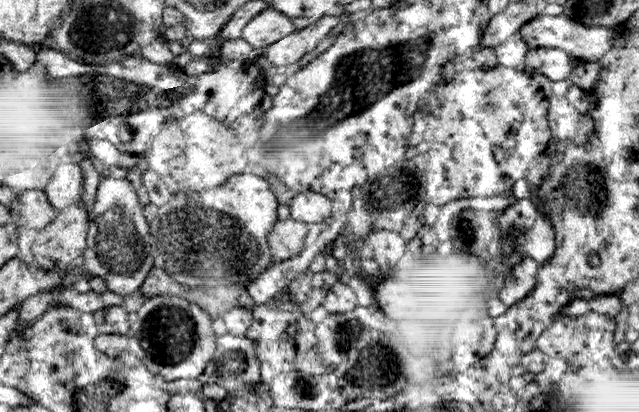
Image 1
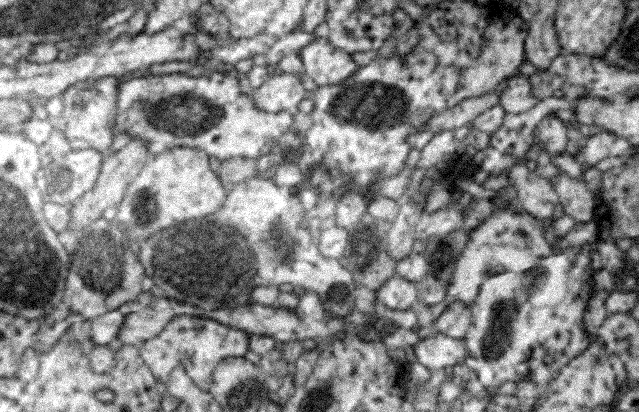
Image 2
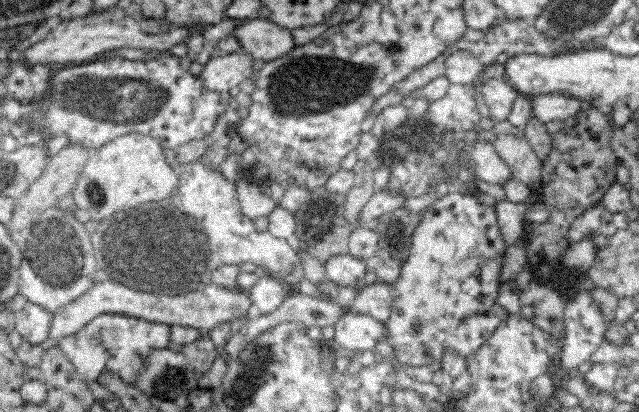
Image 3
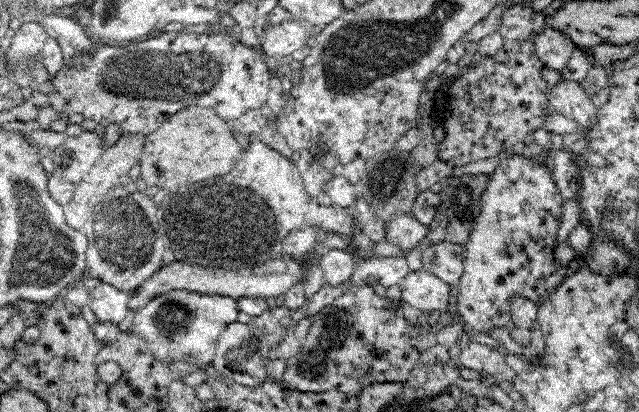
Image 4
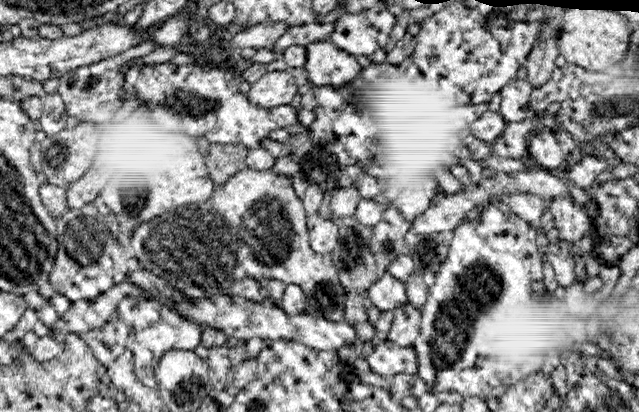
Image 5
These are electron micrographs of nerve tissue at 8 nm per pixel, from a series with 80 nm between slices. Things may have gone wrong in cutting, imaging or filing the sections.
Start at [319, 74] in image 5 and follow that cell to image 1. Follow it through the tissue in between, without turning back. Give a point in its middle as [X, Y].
[270, 27]

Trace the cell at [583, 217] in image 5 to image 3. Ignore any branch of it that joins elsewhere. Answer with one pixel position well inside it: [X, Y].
[525, 165]

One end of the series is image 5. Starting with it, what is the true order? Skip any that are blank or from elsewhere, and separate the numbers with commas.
5, 2, 3, 4, 1

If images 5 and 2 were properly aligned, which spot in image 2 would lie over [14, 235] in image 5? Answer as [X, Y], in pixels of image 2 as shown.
[28, 259]

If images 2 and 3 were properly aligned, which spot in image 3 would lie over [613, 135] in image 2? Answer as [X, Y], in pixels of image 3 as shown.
[560, 100]

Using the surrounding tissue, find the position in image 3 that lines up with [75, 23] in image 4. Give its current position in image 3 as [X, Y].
[20, 39]

